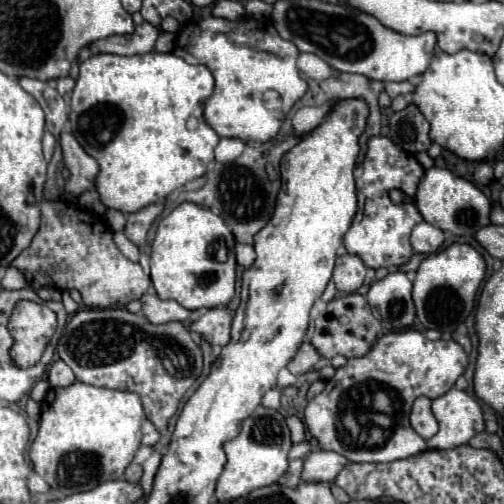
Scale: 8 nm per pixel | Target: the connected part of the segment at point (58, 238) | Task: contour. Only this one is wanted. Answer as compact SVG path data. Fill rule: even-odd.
M42 200L40 202L40 212L42 212L42 224L40 230L36 232L32 244L10 264L18 268L26 284L36 292L42 286L46 288L58 288L58 290L70 290L76 288L82 294L82 302L88 308L124 308L130 300L138 300L150 286L150 278L144 274L142 266L138 262L128 260L118 246L114 244L112 230L96 216L82 208L66 206L66 200Z

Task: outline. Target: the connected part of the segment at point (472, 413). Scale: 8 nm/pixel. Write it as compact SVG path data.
M452 388L444 396L432 400L432 414L440 428L427 441L428 449L448 450L468 444L468 440L484 430L484 418L478 402L464 390Z

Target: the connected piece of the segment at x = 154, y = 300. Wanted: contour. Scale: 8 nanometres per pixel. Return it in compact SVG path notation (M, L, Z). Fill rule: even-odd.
M144 294L140 298L142 312L152 324L166 324L166 322L184 322L190 318L190 310L182 308L174 300L160 300L156 294Z

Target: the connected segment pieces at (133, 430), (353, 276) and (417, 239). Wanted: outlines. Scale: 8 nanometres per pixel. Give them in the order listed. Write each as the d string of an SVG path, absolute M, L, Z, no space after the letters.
M74 382L68 388L50 388L42 402L38 436L30 446L34 472L64 496L96 488L104 480L120 480L140 448L142 420L142 402L134 392L98 388L84 382Z
M344 254L336 258L336 266L334 266L334 284L340 292L356 292L366 278L366 266L358 256L352 254Z
M428 222L416 224L416 228L412 230L412 236L410 236L410 244L412 244L414 252L420 252L420 254L436 254L440 250L442 242L444 242L444 232Z

